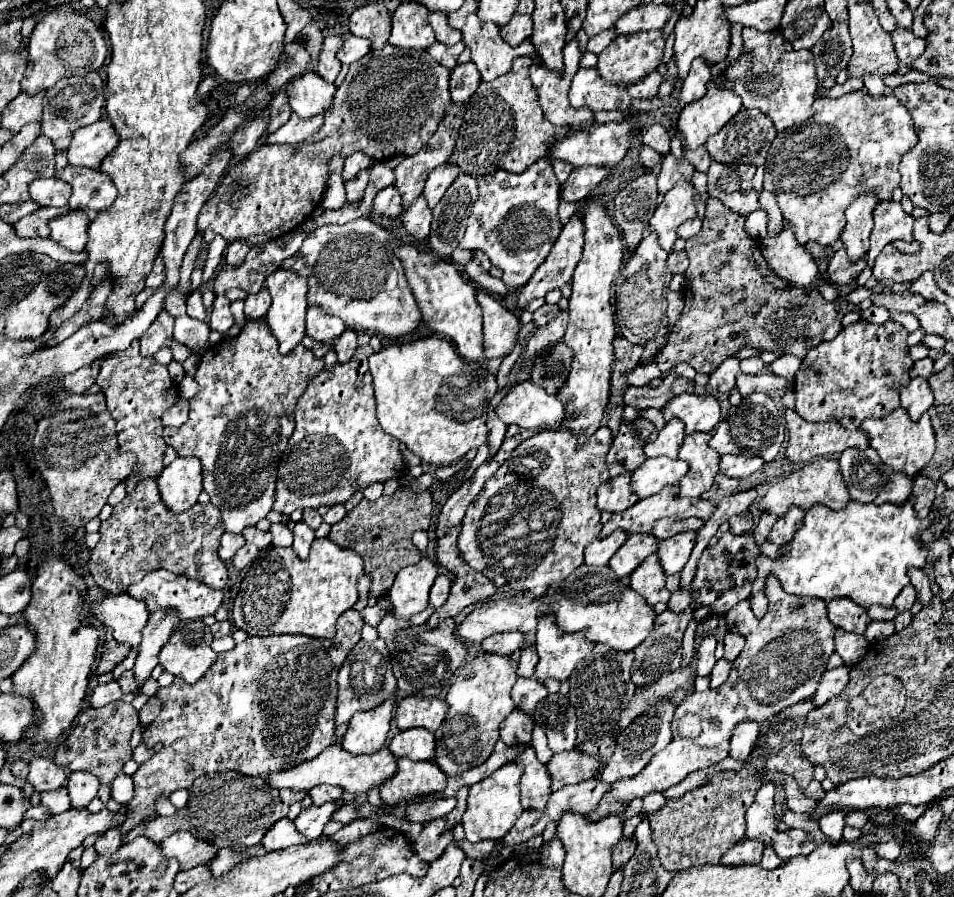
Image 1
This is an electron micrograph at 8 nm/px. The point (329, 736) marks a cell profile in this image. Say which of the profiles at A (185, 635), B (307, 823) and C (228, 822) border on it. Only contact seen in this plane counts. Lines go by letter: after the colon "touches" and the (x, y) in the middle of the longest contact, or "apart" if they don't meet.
A: touches (199, 678)
B: apart
C: touches (225, 770)

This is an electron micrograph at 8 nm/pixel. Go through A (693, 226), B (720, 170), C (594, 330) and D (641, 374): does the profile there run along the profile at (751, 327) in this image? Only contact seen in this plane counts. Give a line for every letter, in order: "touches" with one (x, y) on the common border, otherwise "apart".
A: touches (697, 232)
B: touches (726, 205)
C: apart
D: touches (658, 368)

